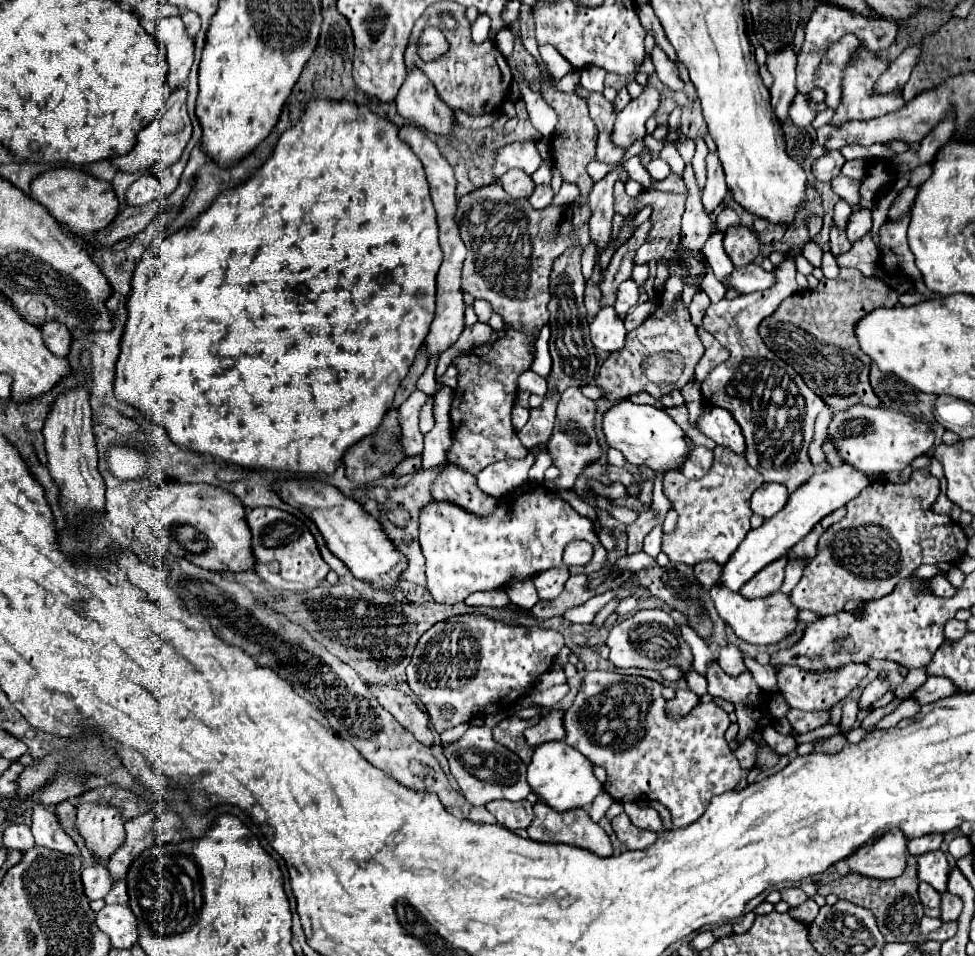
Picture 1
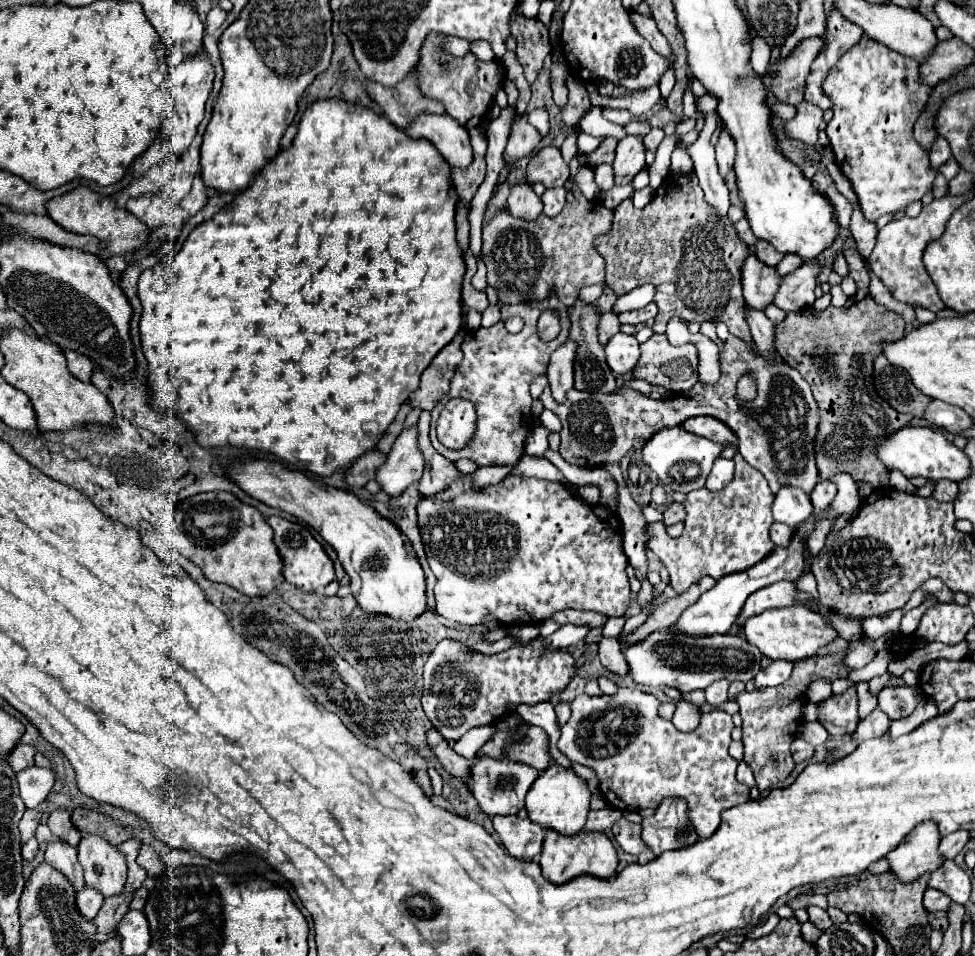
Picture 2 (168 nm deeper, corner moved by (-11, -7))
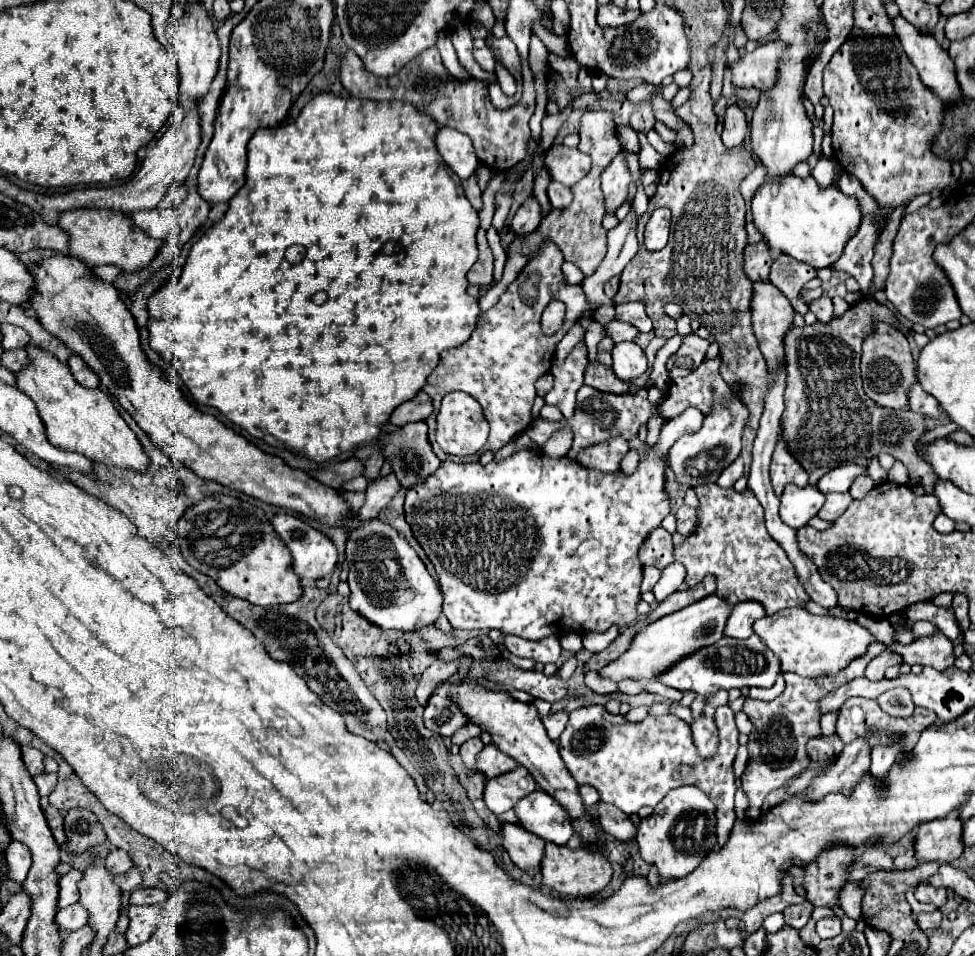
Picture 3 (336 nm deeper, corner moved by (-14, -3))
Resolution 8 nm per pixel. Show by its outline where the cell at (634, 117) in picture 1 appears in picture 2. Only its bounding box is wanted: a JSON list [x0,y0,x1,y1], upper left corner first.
[614,134,644,184]

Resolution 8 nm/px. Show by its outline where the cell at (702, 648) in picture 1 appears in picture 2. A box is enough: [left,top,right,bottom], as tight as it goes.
[706,680,730,706]

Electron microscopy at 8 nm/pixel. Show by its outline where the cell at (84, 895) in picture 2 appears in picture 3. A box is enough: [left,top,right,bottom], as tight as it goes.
[55,904,87,932]

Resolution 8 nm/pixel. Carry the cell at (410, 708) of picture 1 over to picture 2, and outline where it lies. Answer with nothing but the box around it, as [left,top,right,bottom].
[426,728,472,778]

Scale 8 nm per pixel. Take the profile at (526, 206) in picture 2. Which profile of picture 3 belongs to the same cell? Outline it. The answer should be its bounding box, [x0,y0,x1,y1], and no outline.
[511,196,541,236]

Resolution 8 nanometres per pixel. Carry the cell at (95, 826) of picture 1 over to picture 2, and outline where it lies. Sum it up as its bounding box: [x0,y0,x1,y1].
[78,834,128,896]

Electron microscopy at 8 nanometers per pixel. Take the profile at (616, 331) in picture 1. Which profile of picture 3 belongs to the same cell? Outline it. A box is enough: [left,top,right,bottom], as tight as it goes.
[613,342,647,382]

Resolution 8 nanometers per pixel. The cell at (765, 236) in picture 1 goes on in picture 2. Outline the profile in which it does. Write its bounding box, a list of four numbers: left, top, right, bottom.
[754,240,784,266]

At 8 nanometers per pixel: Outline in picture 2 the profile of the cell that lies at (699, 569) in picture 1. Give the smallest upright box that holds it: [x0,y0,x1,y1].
[628,576,716,644]

